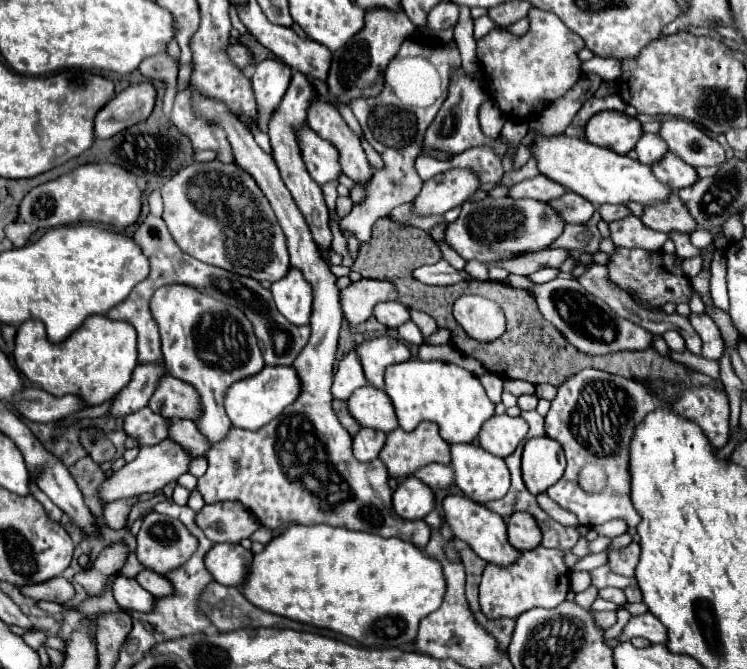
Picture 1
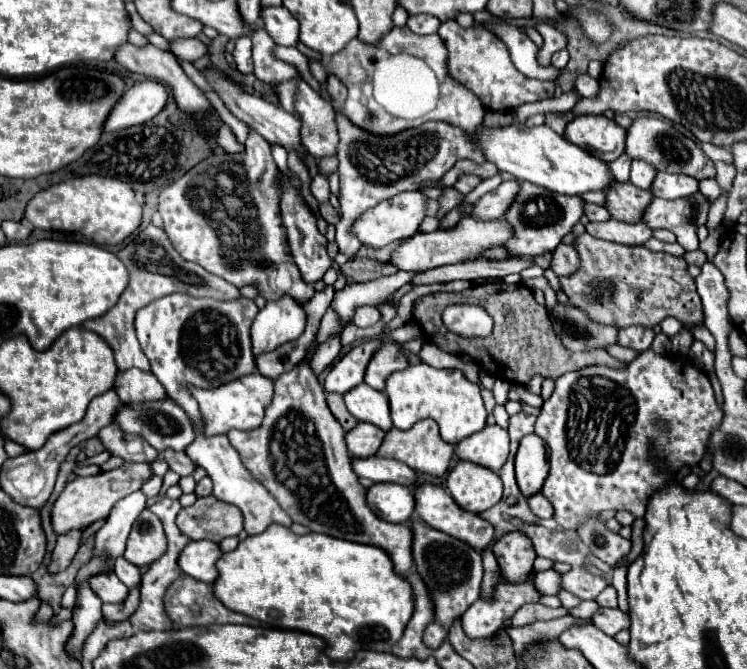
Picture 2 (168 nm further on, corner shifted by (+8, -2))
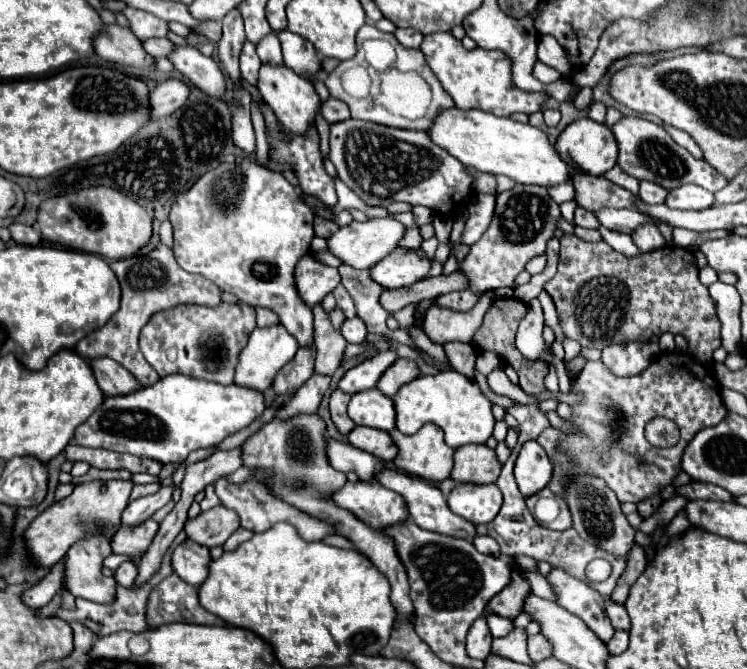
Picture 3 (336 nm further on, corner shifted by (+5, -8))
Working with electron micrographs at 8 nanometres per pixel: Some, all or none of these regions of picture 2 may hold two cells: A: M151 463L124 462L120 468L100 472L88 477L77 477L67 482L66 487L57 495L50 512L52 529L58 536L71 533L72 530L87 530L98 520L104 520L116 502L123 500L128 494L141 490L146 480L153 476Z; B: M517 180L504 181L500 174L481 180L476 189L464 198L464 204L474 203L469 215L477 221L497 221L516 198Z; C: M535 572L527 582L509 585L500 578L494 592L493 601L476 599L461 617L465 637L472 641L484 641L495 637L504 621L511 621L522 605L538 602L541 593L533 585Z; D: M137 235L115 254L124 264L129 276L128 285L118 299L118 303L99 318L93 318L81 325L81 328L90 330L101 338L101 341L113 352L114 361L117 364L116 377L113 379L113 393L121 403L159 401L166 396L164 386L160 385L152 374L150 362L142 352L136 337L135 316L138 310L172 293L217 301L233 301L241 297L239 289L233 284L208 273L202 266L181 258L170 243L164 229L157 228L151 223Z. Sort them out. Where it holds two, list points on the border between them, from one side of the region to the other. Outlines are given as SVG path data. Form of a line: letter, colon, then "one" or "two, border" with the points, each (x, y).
A: one
B: two, border (502, 182), (495, 188), (482, 194), (475, 203)
C: one
D: two, border (117, 369), (134, 366), (150, 371)

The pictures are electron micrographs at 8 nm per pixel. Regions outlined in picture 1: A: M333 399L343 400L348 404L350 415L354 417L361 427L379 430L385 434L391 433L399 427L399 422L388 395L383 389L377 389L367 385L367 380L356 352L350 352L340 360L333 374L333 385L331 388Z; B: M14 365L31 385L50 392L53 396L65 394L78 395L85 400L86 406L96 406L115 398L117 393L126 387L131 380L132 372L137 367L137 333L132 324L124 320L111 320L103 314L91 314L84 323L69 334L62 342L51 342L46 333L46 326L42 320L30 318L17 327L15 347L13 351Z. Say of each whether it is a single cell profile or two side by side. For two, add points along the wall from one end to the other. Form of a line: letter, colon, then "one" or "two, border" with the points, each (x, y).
A: two, border (367, 385), (356, 389), (347, 401)
B: one

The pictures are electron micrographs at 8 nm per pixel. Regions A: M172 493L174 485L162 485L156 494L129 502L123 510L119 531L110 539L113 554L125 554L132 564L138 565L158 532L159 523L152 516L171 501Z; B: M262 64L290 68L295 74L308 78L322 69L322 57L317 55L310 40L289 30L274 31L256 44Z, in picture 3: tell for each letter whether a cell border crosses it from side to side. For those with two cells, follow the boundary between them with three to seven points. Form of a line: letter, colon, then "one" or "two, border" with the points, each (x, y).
A: two, border (151, 519), (147, 519), (138, 525), (121, 525)
B: two, border (277, 33), (276, 36), (280, 43), (284, 64)

